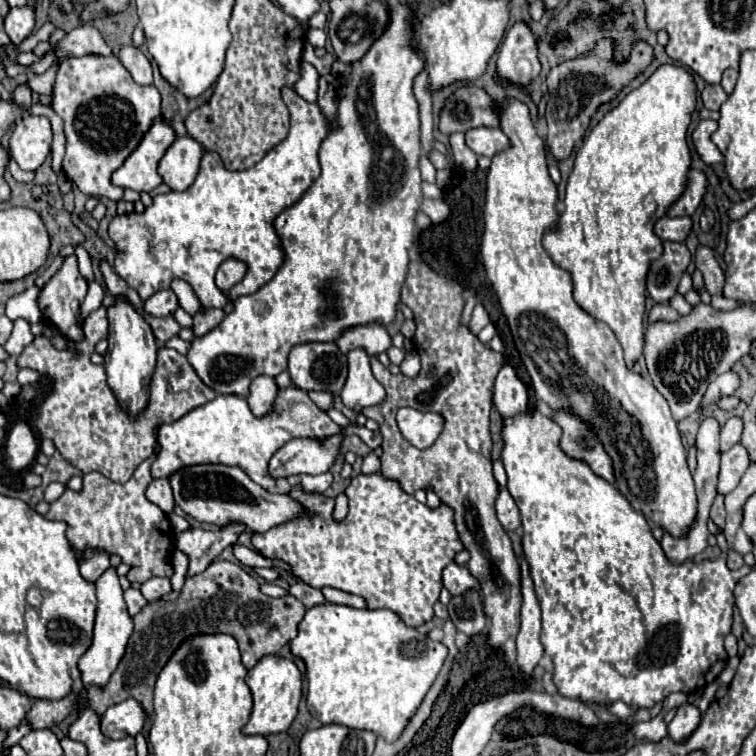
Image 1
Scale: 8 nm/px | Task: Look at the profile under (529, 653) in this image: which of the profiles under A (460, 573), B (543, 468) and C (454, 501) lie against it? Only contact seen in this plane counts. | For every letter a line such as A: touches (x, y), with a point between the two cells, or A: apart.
A: apart
B: touches (539, 606)
C: touches (520, 617)

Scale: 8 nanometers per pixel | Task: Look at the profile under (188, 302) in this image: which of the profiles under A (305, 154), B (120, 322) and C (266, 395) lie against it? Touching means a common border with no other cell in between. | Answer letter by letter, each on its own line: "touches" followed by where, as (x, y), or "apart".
A: touches (190, 287)
B: apart
C: apart

